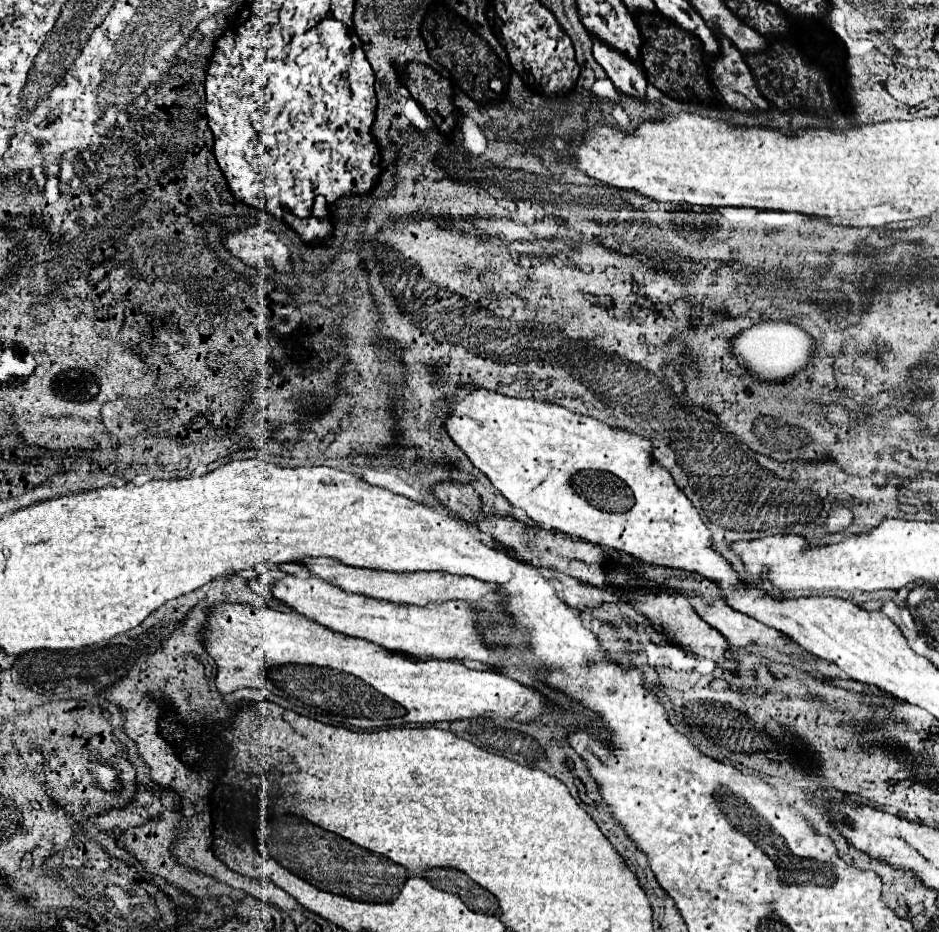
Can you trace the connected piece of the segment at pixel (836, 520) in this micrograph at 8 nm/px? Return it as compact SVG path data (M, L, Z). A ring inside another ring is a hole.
M832 505L832 509L828 511L828 519L826 519L828 533L840 533L840 531L844 531L852 523L852 517L854 515L852 515L850 507Z

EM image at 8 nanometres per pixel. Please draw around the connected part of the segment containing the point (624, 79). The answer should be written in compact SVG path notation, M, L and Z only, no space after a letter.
M590 35L590 39L592 39L592 55L596 63L606 71L614 87L632 97L646 97L648 83L642 67L636 61L628 59L624 53L602 43L598 37Z

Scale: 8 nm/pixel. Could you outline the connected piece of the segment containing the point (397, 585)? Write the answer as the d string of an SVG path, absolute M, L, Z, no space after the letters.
M304 557L300 559L308 571L326 583L346 591L346 593L358 593L364 597L372 599L384 599L390 603L414 603L422 605L428 601L450 601L450 599L460 599L460 601L478 601L484 599L486 595L492 595L492 585L482 583L478 579L470 577L456 577L456 575L442 575L438 571L418 571L418 573L390 573L390 571L374 571L374 569L364 569L364 567L348 567L344 563L338 563L334 559L326 557Z

